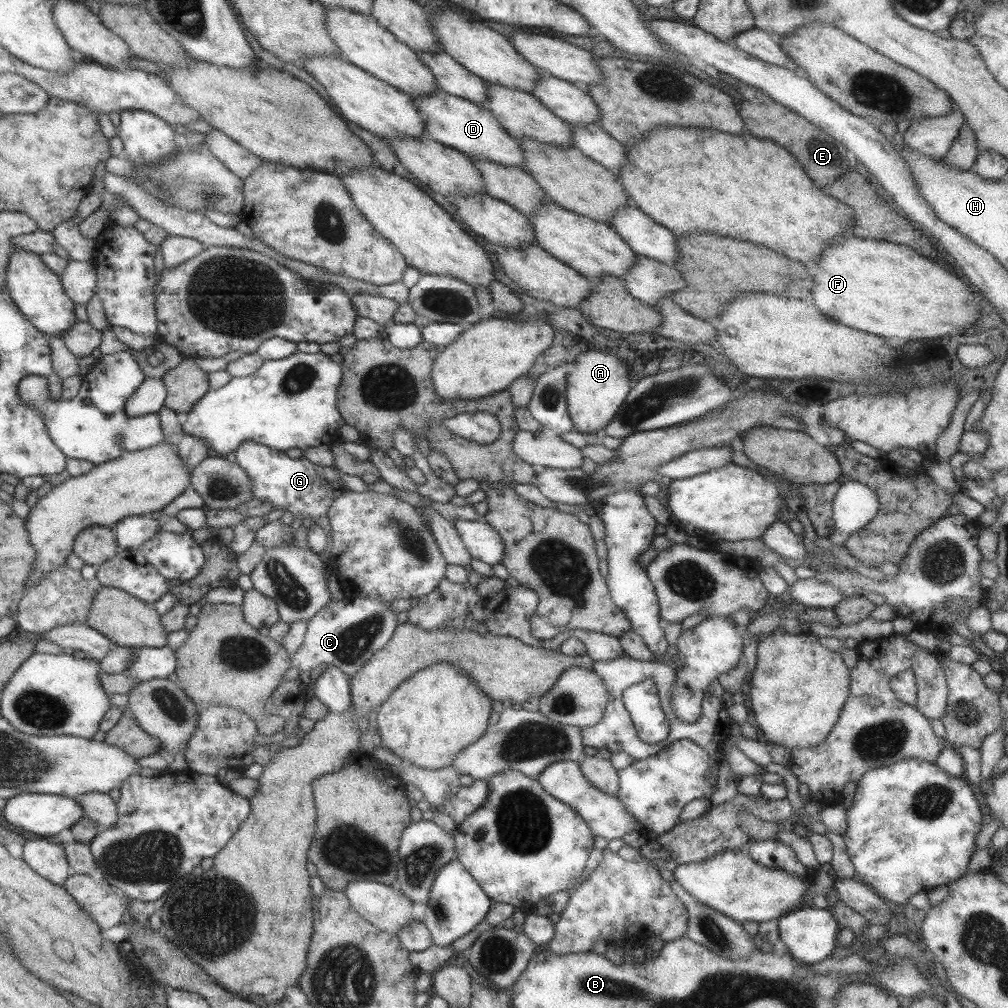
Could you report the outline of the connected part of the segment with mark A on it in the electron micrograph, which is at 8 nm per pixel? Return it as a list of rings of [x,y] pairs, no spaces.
[[[586,350],[580,353],[568,373],[567,414],[574,429],[580,432],[597,432],[610,424],[632,388],[628,363],[618,355]]]

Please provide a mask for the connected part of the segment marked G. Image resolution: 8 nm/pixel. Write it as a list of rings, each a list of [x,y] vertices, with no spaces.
[[[246,440],[235,452],[236,462],[250,475],[254,488],[252,496],[268,499],[275,509],[284,508],[304,519],[327,515],[334,499],[350,490],[340,479],[336,466],[320,466],[302,456],[294,459],[285,452],[256,441]]]

